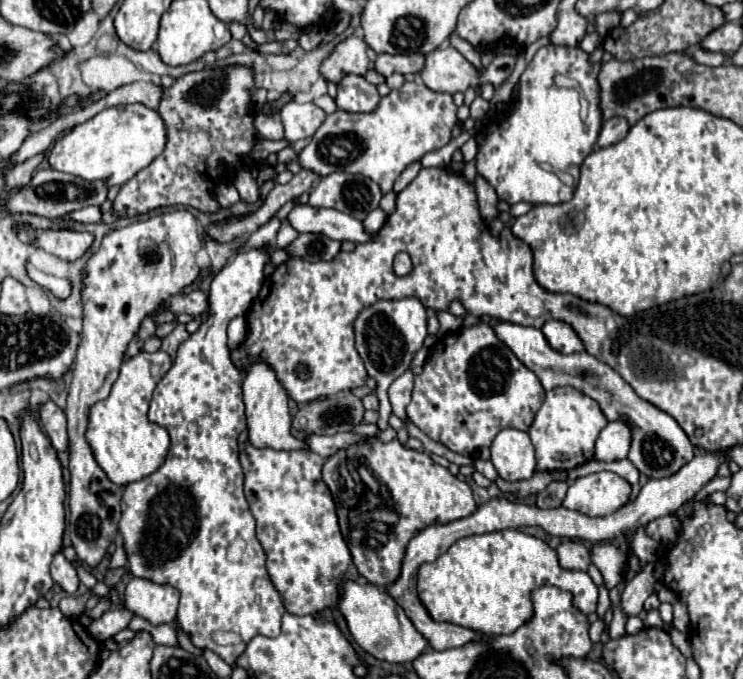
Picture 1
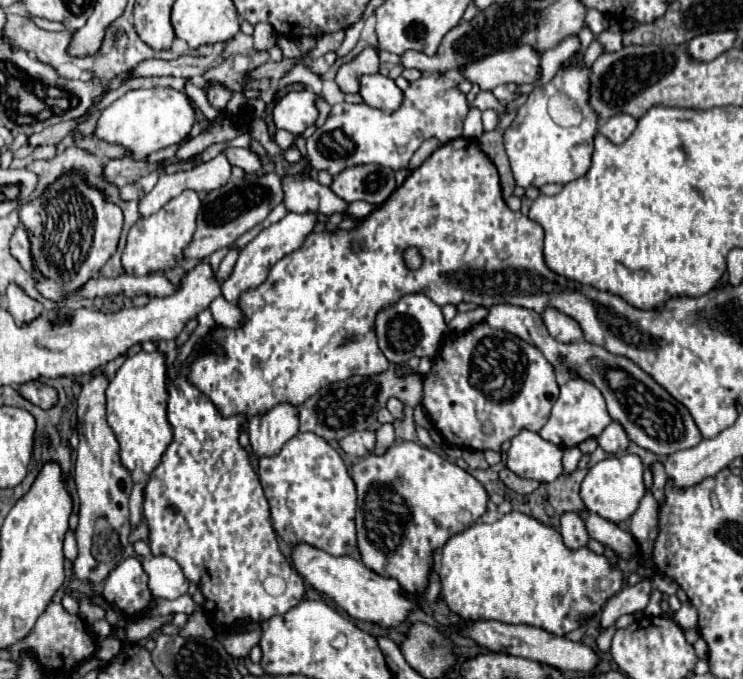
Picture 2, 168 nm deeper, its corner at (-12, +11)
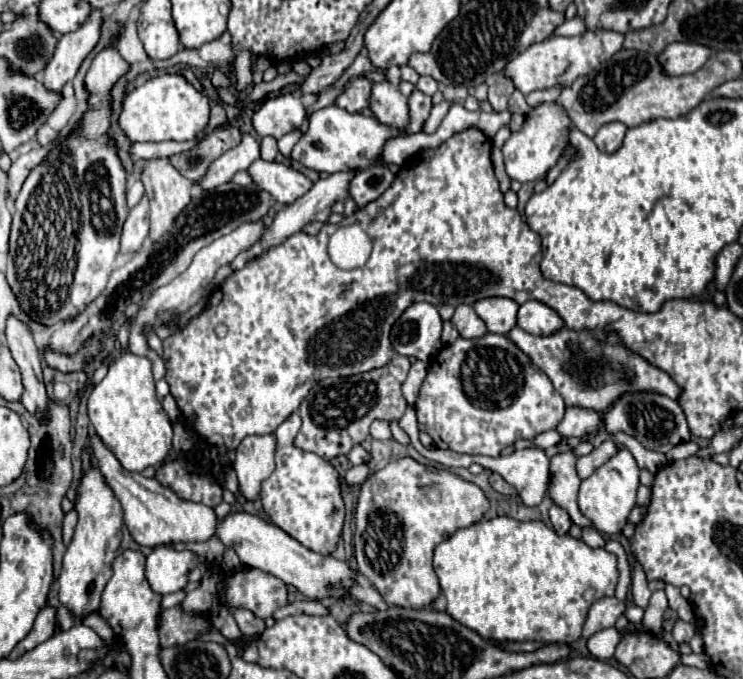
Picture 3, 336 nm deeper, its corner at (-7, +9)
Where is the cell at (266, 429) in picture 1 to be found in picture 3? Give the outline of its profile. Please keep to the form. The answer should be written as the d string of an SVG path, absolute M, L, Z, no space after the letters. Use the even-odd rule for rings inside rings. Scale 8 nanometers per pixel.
M275 434L247 436L237 446L237 460L233 468L239 478L239 488L247 498L257 498L261 480L273 474L275 446Z

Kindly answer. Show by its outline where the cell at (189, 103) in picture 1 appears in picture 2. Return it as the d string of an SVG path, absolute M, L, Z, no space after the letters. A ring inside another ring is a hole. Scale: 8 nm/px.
M212 86L212 88L208 88L208 100L210 100L210 104L214 106L214 108L224 108L226 106L226 102L230 100L230 96L232 96L232 92L228 90L228 88L224 88L224 86Z

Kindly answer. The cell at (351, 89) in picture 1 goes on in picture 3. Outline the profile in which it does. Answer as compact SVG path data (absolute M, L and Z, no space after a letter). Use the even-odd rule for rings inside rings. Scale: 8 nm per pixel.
M379 82L373 84L371 98L369 98L369 110L389 126L399 126L403 128L409 120L409 108L407 108L407 98L393 86L391 82Z

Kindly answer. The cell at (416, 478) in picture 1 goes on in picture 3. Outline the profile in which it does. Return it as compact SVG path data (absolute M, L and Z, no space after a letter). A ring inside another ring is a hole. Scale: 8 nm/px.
M405 456L391 460L385 468L371 472L361 484L355 508L355 558L357 570L363 574L391 606L401 608L427 608L439 594L439 578L433 570L433 550L455 530L467 528L489 510L489 500L483 490L459 478L457 474L441 468L427 468L417 460Z

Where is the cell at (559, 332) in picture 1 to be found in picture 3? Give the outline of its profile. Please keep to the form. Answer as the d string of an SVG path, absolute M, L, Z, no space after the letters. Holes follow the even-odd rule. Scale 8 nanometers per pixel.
M529 300L529 302L525 302L519 308L517 326L523 328L529 334L551 336L551 334L563 330L565 328L565 322L547 304L537 302L537 300Z

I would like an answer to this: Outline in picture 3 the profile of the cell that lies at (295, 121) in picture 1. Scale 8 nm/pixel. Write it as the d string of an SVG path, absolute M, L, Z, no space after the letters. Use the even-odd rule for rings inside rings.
M295 94L267 98L253 114L253 128L259 136L281 138L297 130L305 120L305 106Z

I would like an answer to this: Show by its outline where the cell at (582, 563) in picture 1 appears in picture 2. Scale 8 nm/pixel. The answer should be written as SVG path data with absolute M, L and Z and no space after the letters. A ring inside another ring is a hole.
M564 512L560 516L560 534L568 548L582 548L590 540L584 522L576 512Z

